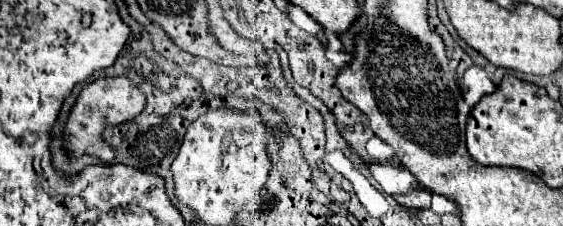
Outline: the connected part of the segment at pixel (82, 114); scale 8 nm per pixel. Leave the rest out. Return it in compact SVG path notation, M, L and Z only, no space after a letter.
M101 77L95 79L93 83L85 83L67 117L67 125L63 131L65 151L69 153L71 159L81 155L95 155L103 163L111 163L115 153L103 137L105 129L131 121L143 109L145 109L145 93L127 77Z

